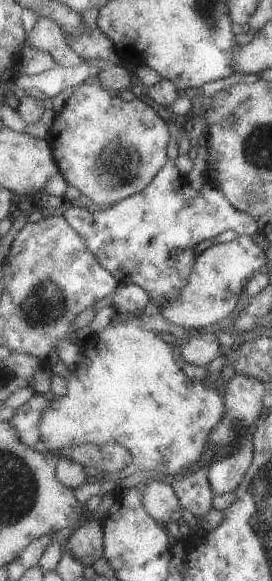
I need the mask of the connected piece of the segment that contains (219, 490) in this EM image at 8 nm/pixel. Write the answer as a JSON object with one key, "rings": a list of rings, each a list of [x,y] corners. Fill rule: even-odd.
{"rings":[[[254,432],[242,442],[230,456],[209,466],[209,478],[216,494],[235,493],[248,475],[255,458]]]}

